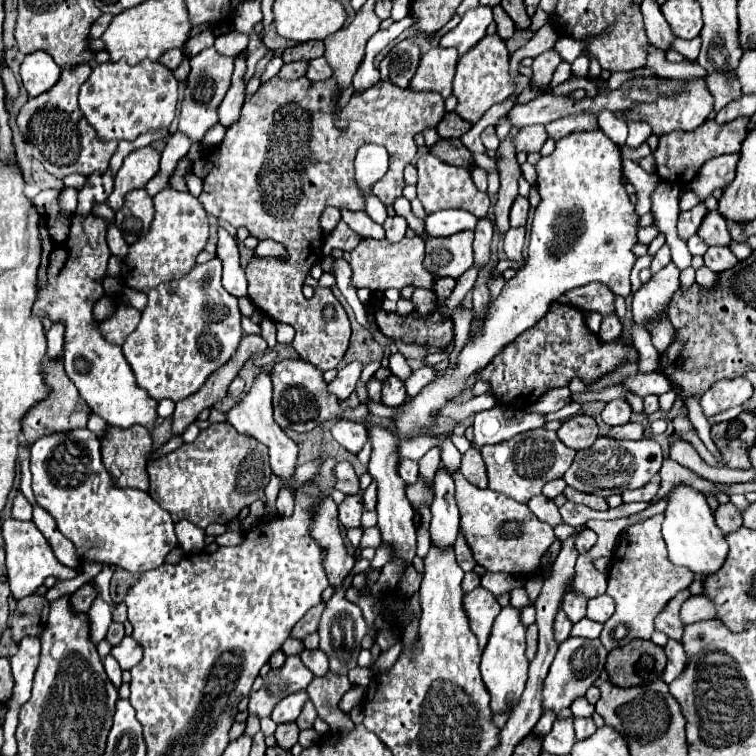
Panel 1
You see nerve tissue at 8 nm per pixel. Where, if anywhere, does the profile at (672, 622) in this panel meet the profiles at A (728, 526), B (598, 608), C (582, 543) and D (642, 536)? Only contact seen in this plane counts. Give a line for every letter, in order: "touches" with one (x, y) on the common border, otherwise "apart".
A: apart
B: apart
C: apart
D: touches (664, 606)

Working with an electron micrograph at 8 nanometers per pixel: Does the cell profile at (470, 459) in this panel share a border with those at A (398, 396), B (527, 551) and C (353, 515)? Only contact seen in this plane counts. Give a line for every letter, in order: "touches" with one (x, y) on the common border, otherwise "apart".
A: apart
B: touches (472, 483)
C: apart

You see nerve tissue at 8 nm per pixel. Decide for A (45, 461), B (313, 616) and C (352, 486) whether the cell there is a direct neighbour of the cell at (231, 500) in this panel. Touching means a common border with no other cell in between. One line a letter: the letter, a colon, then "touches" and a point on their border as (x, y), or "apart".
A: touches (161, 506)
B: apart
C: apart

